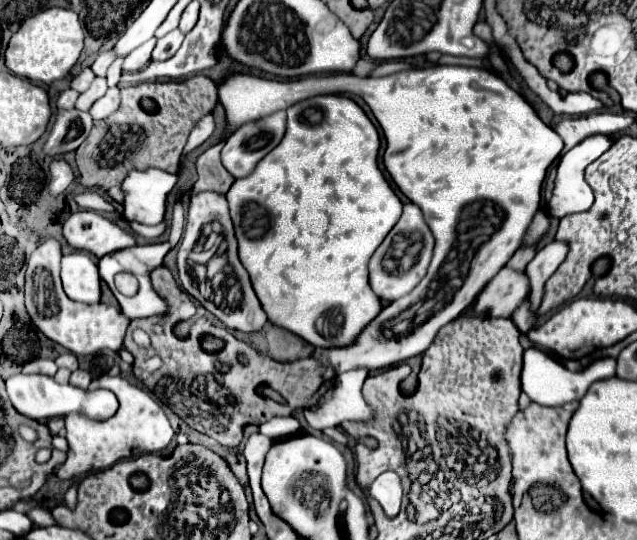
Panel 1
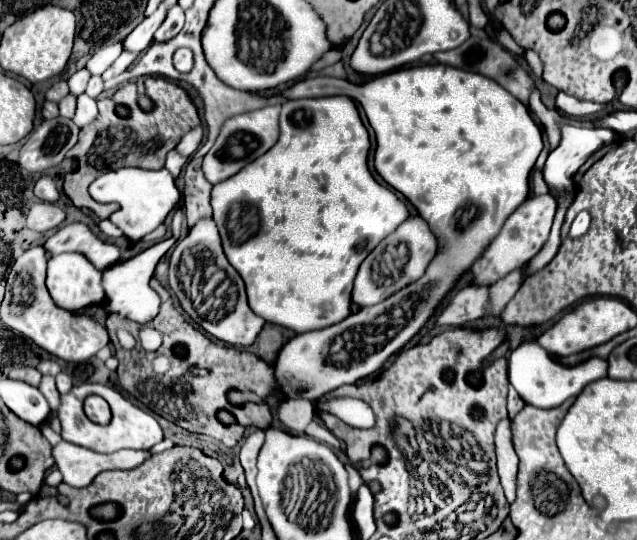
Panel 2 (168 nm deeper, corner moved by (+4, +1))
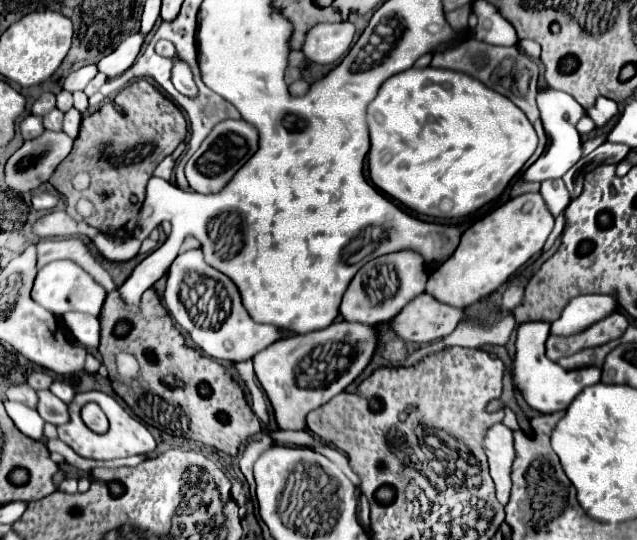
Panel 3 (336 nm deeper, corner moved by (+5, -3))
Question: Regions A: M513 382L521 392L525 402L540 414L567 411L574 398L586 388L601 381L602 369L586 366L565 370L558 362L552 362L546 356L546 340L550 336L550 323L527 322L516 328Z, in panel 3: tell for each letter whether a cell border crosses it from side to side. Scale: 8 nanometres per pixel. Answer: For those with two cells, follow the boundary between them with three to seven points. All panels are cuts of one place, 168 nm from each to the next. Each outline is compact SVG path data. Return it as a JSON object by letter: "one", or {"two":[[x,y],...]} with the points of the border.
{"A":"one"}

